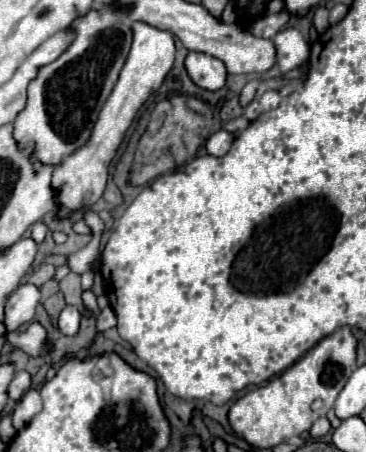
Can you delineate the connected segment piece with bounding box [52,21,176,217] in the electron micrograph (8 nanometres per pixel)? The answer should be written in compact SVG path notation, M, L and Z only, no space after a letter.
M138 21L132 25L132 33L134 35L132 35L130 53L120 71L118 83L110 93L110 99L106 99L102 111L98 113L98 123L94 123L94 131L90 139L72 155L66 155L66 159L62 159L62 163L54 171L52 185L60 191L58 201L62 205L62 211L60 211L62 217L68 217L72 211L94 205L102 197L108 181L108 165L122 143L126 129L130 127L142 103L162 85L164 77L172 69L176 49L174 49L174 35L170 31L162 31Z

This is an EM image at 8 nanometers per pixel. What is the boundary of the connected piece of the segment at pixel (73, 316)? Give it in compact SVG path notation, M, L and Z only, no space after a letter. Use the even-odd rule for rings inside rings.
M68 305L62 309L60 317L58 317L58 329L62 335L68 335L68 337L74 337L78 333L78 327L80 327L80 311L74 307L74 305Z

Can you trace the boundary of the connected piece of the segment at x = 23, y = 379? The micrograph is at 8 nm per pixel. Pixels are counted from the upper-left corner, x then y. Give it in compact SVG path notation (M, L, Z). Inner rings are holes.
M18 371L16 377L12 379L10 387L8 387L8 395L10 395L14 401L18 401L18 399L30 389L30 385L32 385L32 375L30 375L28 371Z

